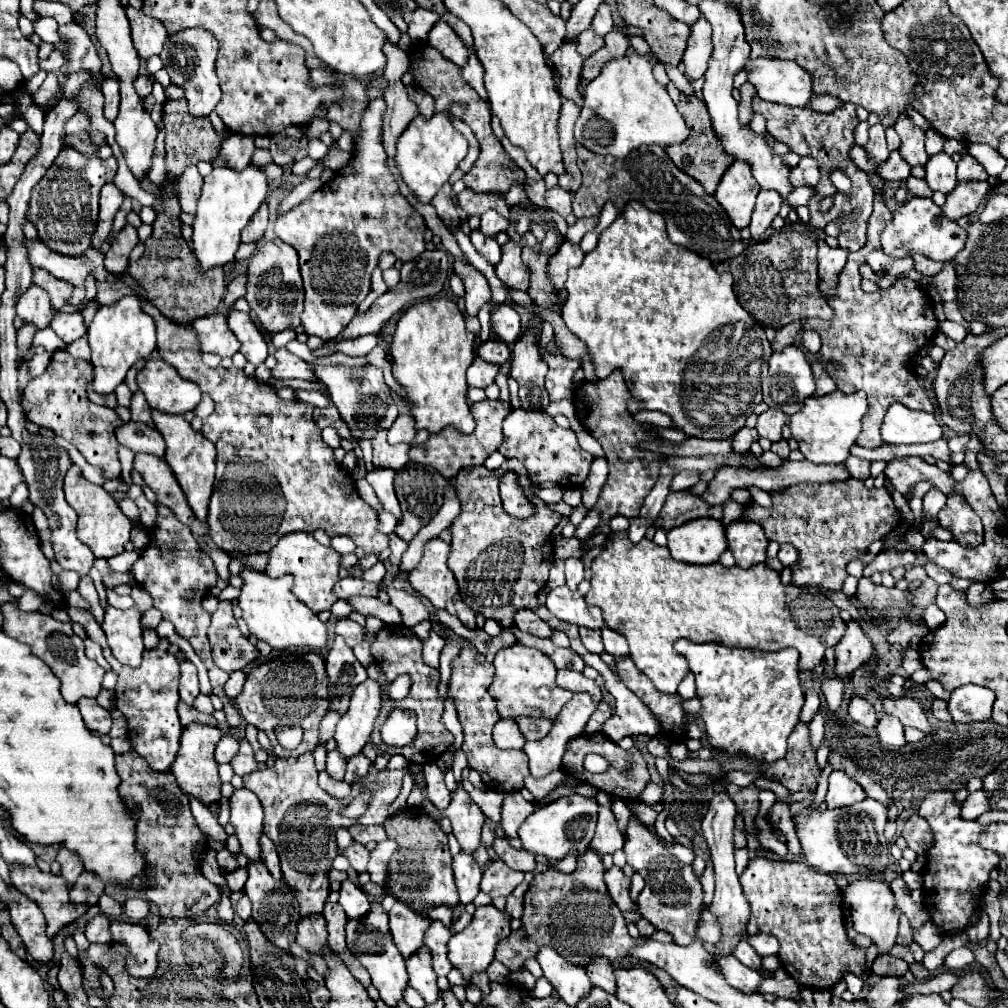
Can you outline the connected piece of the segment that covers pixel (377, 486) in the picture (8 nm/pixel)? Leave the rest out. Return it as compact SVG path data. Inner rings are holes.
M372 469L372 471L368 471L366 479L372 485L372 489L376 491L382 507L386 511L390 511L396 519L400 519L400 505L398 505L398 499L394 495L394 485L392 485L394 471L392 469Z

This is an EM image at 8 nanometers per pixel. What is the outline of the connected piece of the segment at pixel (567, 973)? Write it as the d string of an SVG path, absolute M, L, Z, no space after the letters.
M544 947L536 955L536 961L540 963L544 977L552 983L554 991L570 1007L576 1007L580 997L588 995L588 991L592 989L592 983L590 983L586 971L580 969L580 965L572 965L570 961L564 961L564 957L560 957L560 953Z

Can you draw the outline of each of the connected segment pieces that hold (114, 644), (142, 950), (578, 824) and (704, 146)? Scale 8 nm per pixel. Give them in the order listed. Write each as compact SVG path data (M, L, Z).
M108 605L104 609L102 629L106 633L108 645L114 653L114 657L122 665L138 667L144 653L142 643L142 625L140 625L140 609L116 609Z
M112 921L112 939L116 943L126 943L130 957L126 957L126 969L134 977L152 977L158 967L158 941L154 941L146 927L140 923Z
M574 793L538 807L518 829L518 835L526 851L558 861L570 853L584 853L588 849L596 827L596 817L598 817L596 801Z
M668 83L666 89L668 89L672 101L676 103L678 111L682 113L682 117L684 117L688 129L690 129L690 137L688 137L684 143L680 143L680 145L668 145L668 147L666 147L666 153L668 153L668 157L676 163L678 169L682 169L682 171L688 173L690 177L694 177L698 183L702 183L702 187L704 187L708 193L714 193L716 187L718 187L718 183L720 183L720 179L722 179L722 173L730 167L730 163L732 163L734 159L728 157L728 155L722 151L716 135L712 133L712 125L710 125L710 117L708 117L708 111L706 111L704 101L702 101L700 97L696 97L696 95L682 95L682 97L680 97L680 91L674 87L674 83Z

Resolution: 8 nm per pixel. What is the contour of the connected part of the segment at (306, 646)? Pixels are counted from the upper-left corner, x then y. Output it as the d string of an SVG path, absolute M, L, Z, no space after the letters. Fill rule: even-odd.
M244 567L240 571L240 579L244 581L244 585L240 589L238 603L242 607L242 617L248 623L252 635L266 641L272 649L288 651L288 653L308 653L326 647L328 643L326 627L316 617L316 613L312 613L292 593L292 575L272 579L264 571L254 571L250 567Z

